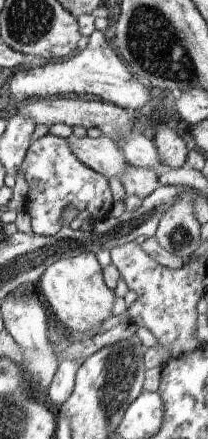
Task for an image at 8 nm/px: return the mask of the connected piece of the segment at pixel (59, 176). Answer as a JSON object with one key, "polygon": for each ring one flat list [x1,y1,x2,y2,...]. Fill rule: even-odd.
{"polygon":[[47,133,37,140,32,141,20,165,19,171,23,173,23,177,25,177,29,184,28,197,25,201,25,211,31,216,32,229,37,236,54,236,63,227,61,213,69,205,73,205,73,207,79,209,78,217,68,226,73,231,78,231,85,219,93,219,96,223,99,223,99,221,107,219,110,215,114,199,108,179,104,175,97,173,94,169,87,167,82,161,79,161,65,138]]}

